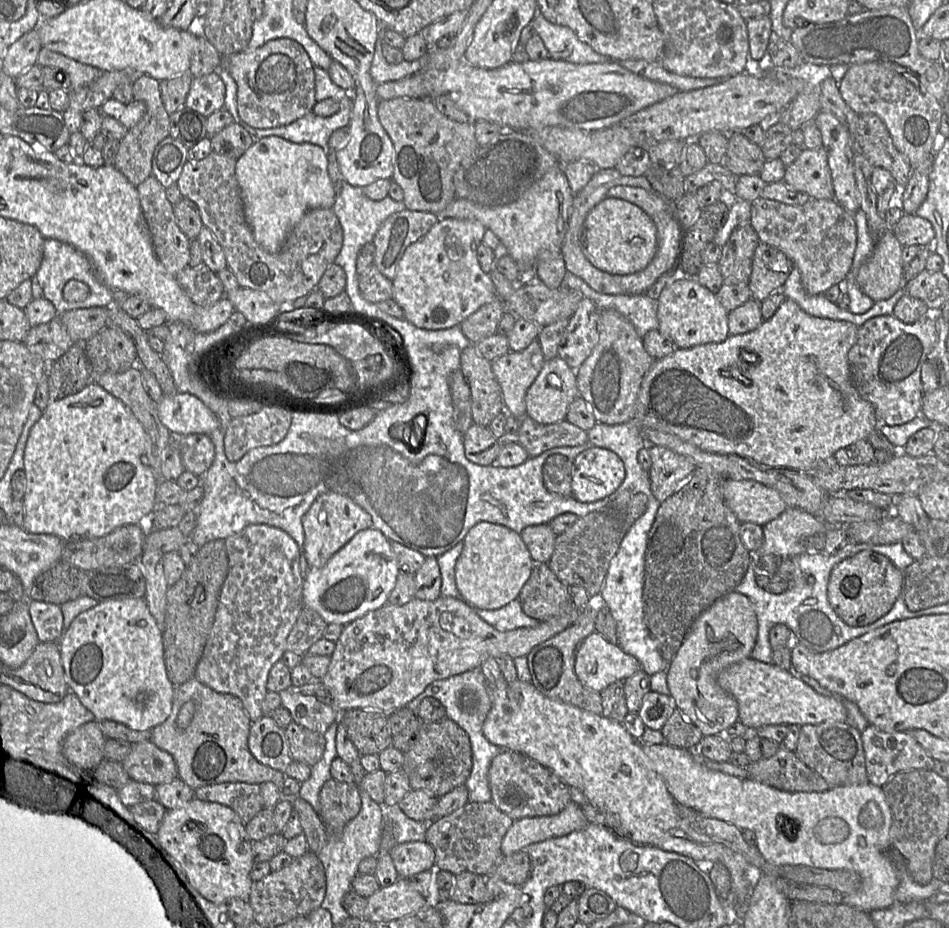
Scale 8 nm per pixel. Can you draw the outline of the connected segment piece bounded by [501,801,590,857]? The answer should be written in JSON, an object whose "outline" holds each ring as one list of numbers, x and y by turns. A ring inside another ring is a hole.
{"outline":[[571,801,558,814,515,820,502,840,502,855,510,856,531,844,583,830,589,824,581,807]]}

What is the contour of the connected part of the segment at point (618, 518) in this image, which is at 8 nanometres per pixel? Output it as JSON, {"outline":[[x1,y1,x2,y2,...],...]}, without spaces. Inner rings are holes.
{"outline":[[632,494,625,511,609,506,578,517,572,526,556,536,553,554,547,563,549,568,565,585,581,586,591,598,599,598,611,559,627,531,646,511,647,504,648,498,645,494]]}

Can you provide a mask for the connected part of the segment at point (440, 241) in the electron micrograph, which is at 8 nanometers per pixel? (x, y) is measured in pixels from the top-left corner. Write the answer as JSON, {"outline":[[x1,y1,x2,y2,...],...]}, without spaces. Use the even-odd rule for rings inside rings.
{"outline":[[454,218,440,219,426,234,405,249,404,254,397,265,396,275,392,280,392,299,402,308,404,312,404,318,406,320,408,320,414,326,426,330,447,329,453,326,459,326,462,321,477,311,482,305,497,299,492,279,490,278,489,274,485,273,481,269,477,259,477,248,482,242,485,231,485,226,475,220]]}

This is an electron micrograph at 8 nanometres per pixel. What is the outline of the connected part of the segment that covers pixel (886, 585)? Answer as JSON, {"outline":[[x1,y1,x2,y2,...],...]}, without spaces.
{"outline":[[863,550,833,568,828,584,828,601,847,625,867,626,885,616,899,596,903,596,903,581,903,571,887,557,872,550]]}

